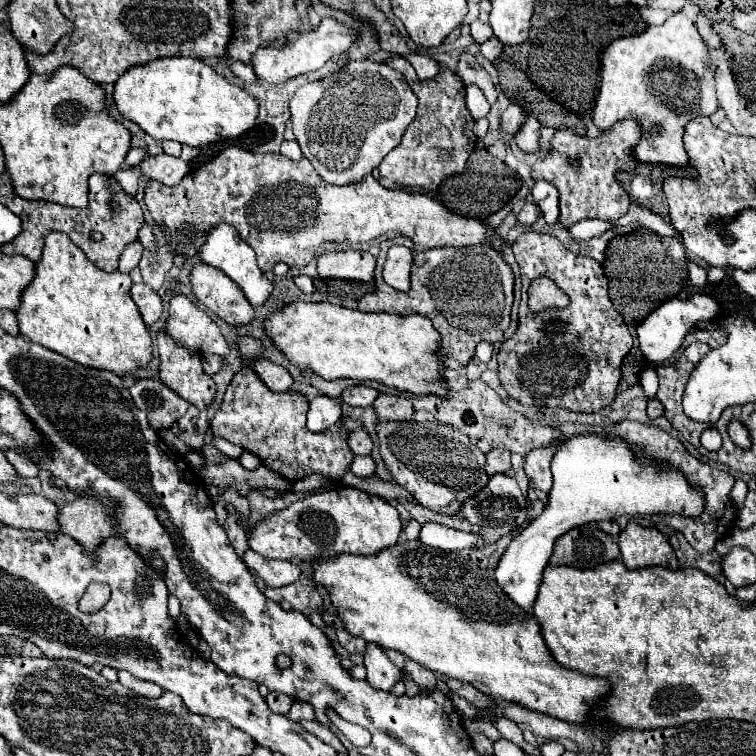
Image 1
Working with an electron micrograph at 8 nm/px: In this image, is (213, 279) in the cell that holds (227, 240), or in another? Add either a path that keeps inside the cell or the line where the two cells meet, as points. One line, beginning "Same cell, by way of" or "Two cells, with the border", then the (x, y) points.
Two cells, with the border (201, 261), (209, 266), (218, 268), (229, 276), (234, 283), (241, 287), (246, 299), (254, 307)

